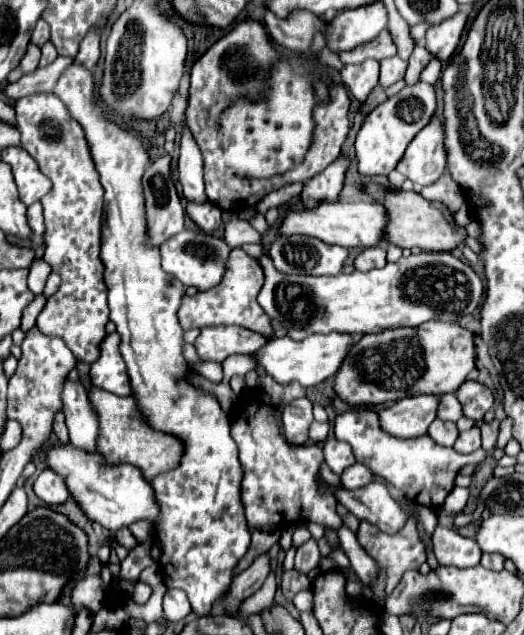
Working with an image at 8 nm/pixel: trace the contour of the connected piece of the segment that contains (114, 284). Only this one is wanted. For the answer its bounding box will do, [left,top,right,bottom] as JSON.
[54,64,250,616]

